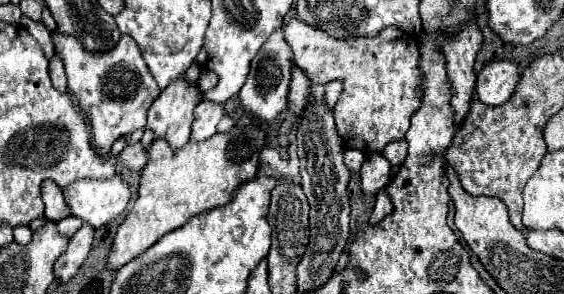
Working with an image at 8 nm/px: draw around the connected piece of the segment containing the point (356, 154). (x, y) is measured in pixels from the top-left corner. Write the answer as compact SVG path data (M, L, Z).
M346 148L344 152L344 164L350 172L358 172L360 166L362 166L362 160L364 160L364 154L360 150L354 150L354 148Z

